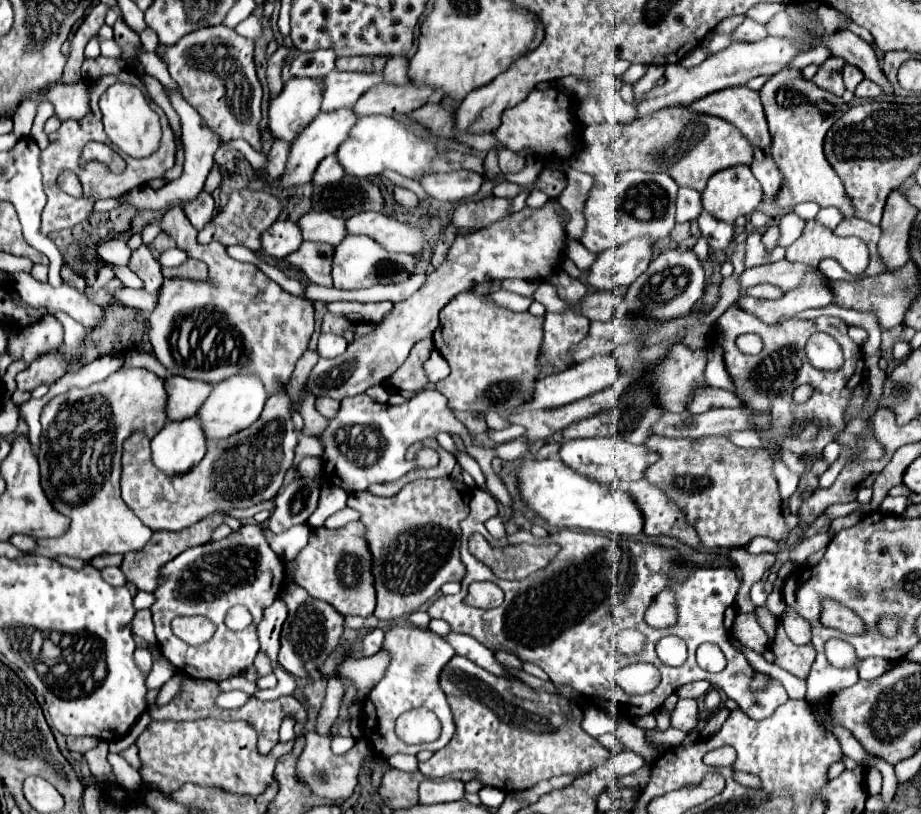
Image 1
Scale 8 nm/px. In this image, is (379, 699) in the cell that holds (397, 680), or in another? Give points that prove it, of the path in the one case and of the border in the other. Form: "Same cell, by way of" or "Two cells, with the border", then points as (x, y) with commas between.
Same cell, by way of (387, 687)

